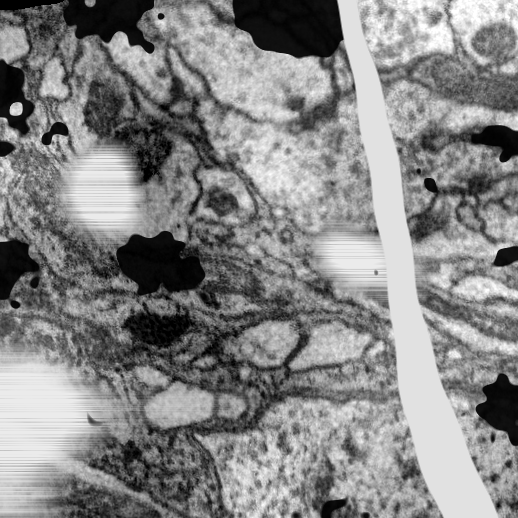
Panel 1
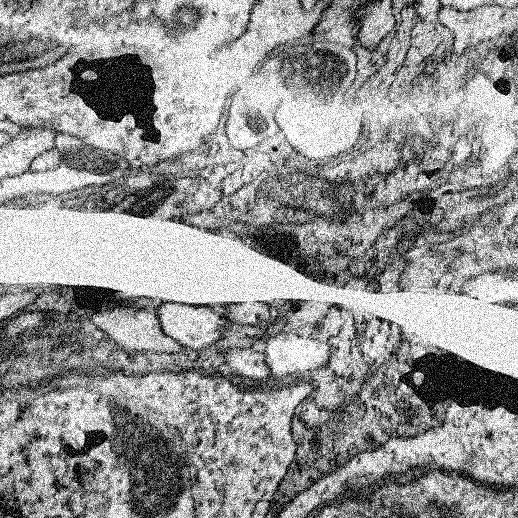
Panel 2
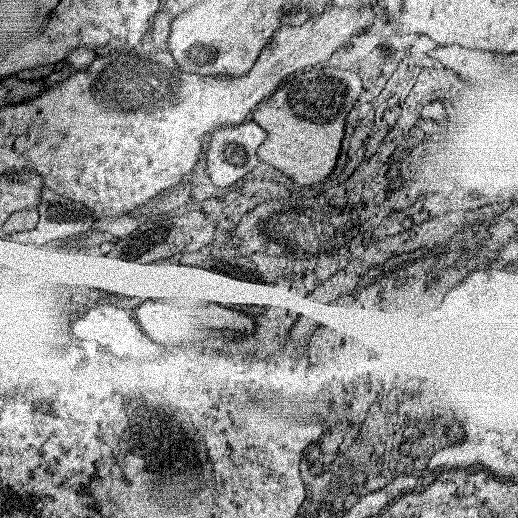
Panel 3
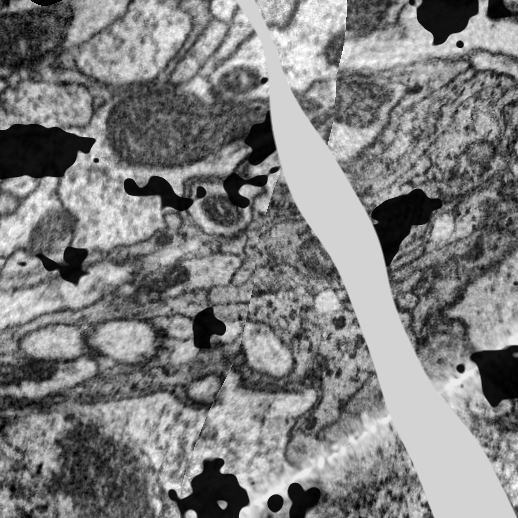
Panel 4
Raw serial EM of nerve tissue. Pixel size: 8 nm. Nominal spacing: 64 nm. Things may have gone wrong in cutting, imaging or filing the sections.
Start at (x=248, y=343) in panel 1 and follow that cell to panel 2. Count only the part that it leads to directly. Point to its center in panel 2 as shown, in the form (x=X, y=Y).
(x=196, y=327)

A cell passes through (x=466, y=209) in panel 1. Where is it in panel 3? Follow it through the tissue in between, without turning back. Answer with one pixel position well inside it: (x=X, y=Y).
(x=25, y=220)

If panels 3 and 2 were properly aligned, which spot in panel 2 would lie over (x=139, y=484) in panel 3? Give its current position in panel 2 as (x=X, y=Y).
(x=119, y=491)

